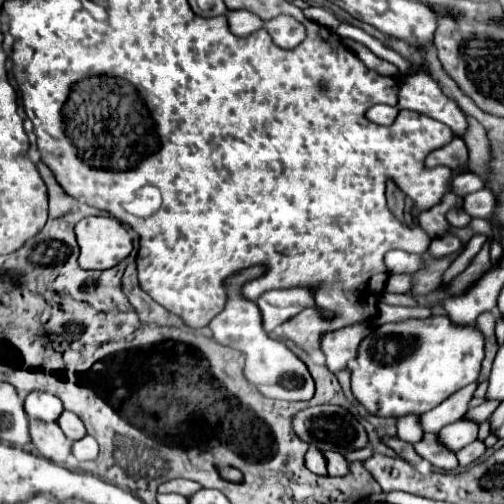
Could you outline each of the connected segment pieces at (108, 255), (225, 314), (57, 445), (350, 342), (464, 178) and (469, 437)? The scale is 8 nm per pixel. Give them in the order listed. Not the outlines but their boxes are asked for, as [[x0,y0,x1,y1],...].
[[75,217,133,269],[209,267,315,401],[29,421,73,465],[321,325,371,375],[453,173,483,197],[437,421,477,453]]

